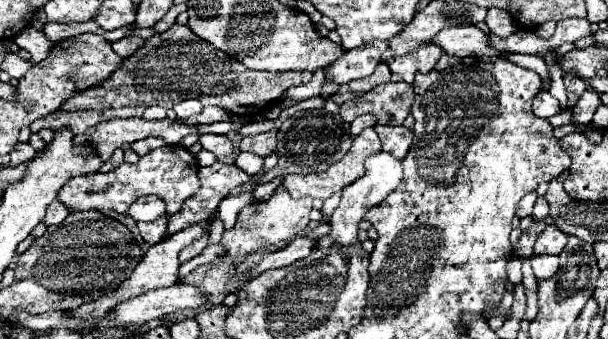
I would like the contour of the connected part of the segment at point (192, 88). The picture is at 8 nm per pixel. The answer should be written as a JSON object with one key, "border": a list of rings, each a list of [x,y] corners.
{"border":[[[173,24],[167,32],[147,38],[145,44],[135,54],[125,58],[107,80],[77,92],[63,102],[61,110],[35,120],[29,128],[31,132],[39,132],[41,128],[55,130],[67,124],[75,134],[83,134],[87,128],[103,120],[139,118],[147,106],[159,104],[163,108],[173,108],[183,98],[195,98],[203,106],[219,106],[231,114],[245,116],[247,106],[263,110],[267,104],[277,102],[287,88],[297,86],[299,82],[307,82],[307,72],[247,70],[225,52],[195,36],[187,26]]]}

